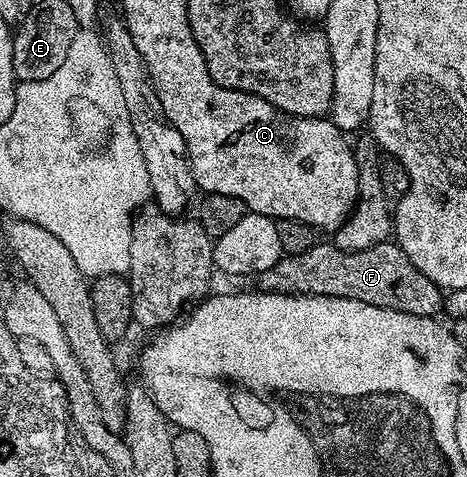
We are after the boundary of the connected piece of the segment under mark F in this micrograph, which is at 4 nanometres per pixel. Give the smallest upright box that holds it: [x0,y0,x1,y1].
[259,242,443,317]

